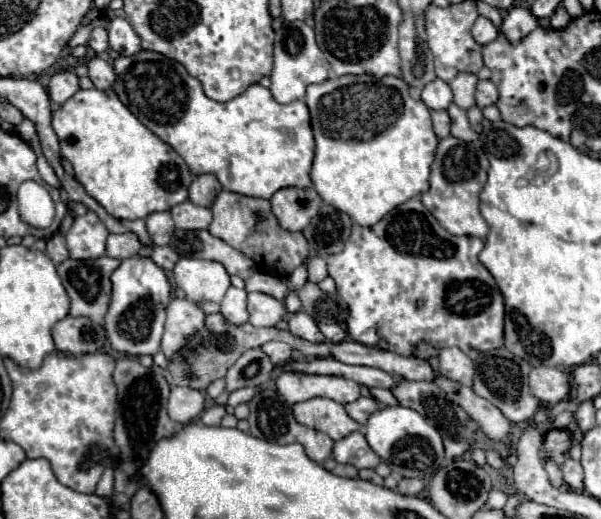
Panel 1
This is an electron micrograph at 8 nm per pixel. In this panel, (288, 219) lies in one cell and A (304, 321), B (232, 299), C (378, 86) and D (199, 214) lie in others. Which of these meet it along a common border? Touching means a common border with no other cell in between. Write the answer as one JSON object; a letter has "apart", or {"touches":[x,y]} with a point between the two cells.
{"A":"apart","B":"apart","C":{"touches":[318,193]},"D":"apart"}

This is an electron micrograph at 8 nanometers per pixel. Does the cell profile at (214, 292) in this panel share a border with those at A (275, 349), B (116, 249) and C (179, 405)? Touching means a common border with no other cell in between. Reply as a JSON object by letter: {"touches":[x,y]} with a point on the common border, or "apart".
{"A":"apart","B":"apart","C":"apart"}

